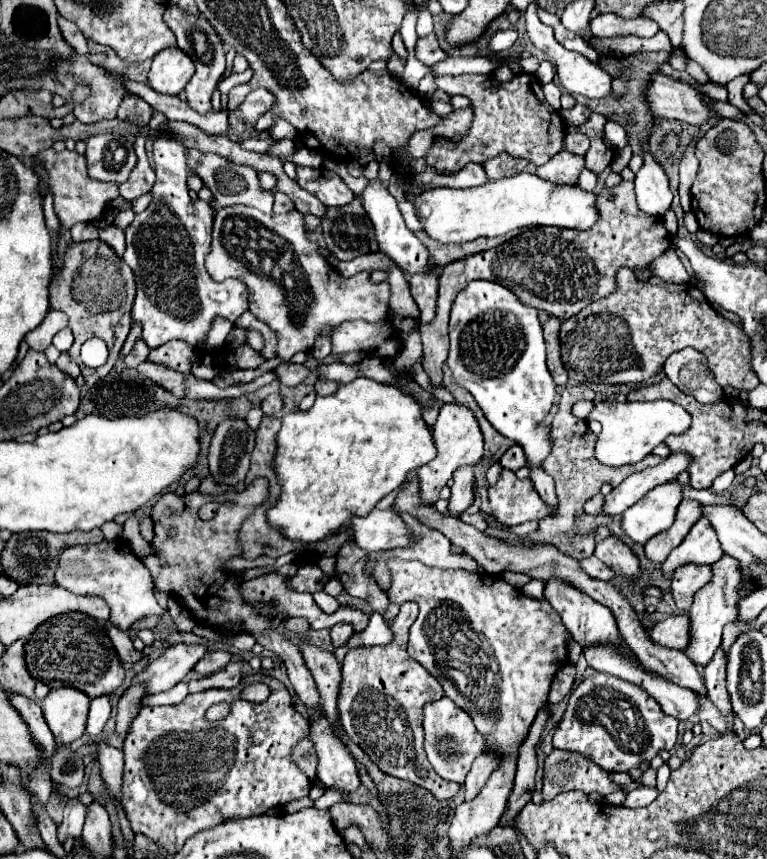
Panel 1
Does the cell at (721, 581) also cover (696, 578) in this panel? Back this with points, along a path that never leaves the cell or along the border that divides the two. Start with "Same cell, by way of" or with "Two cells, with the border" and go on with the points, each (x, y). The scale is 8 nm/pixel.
Two cells, with the border (687, 612), (691, 608), (693, 597), (696, 595), (696, 592), (700, 591), (700, 588), (703, 588), (712, 579), (713, 572), (711, 569), (711, 565)

